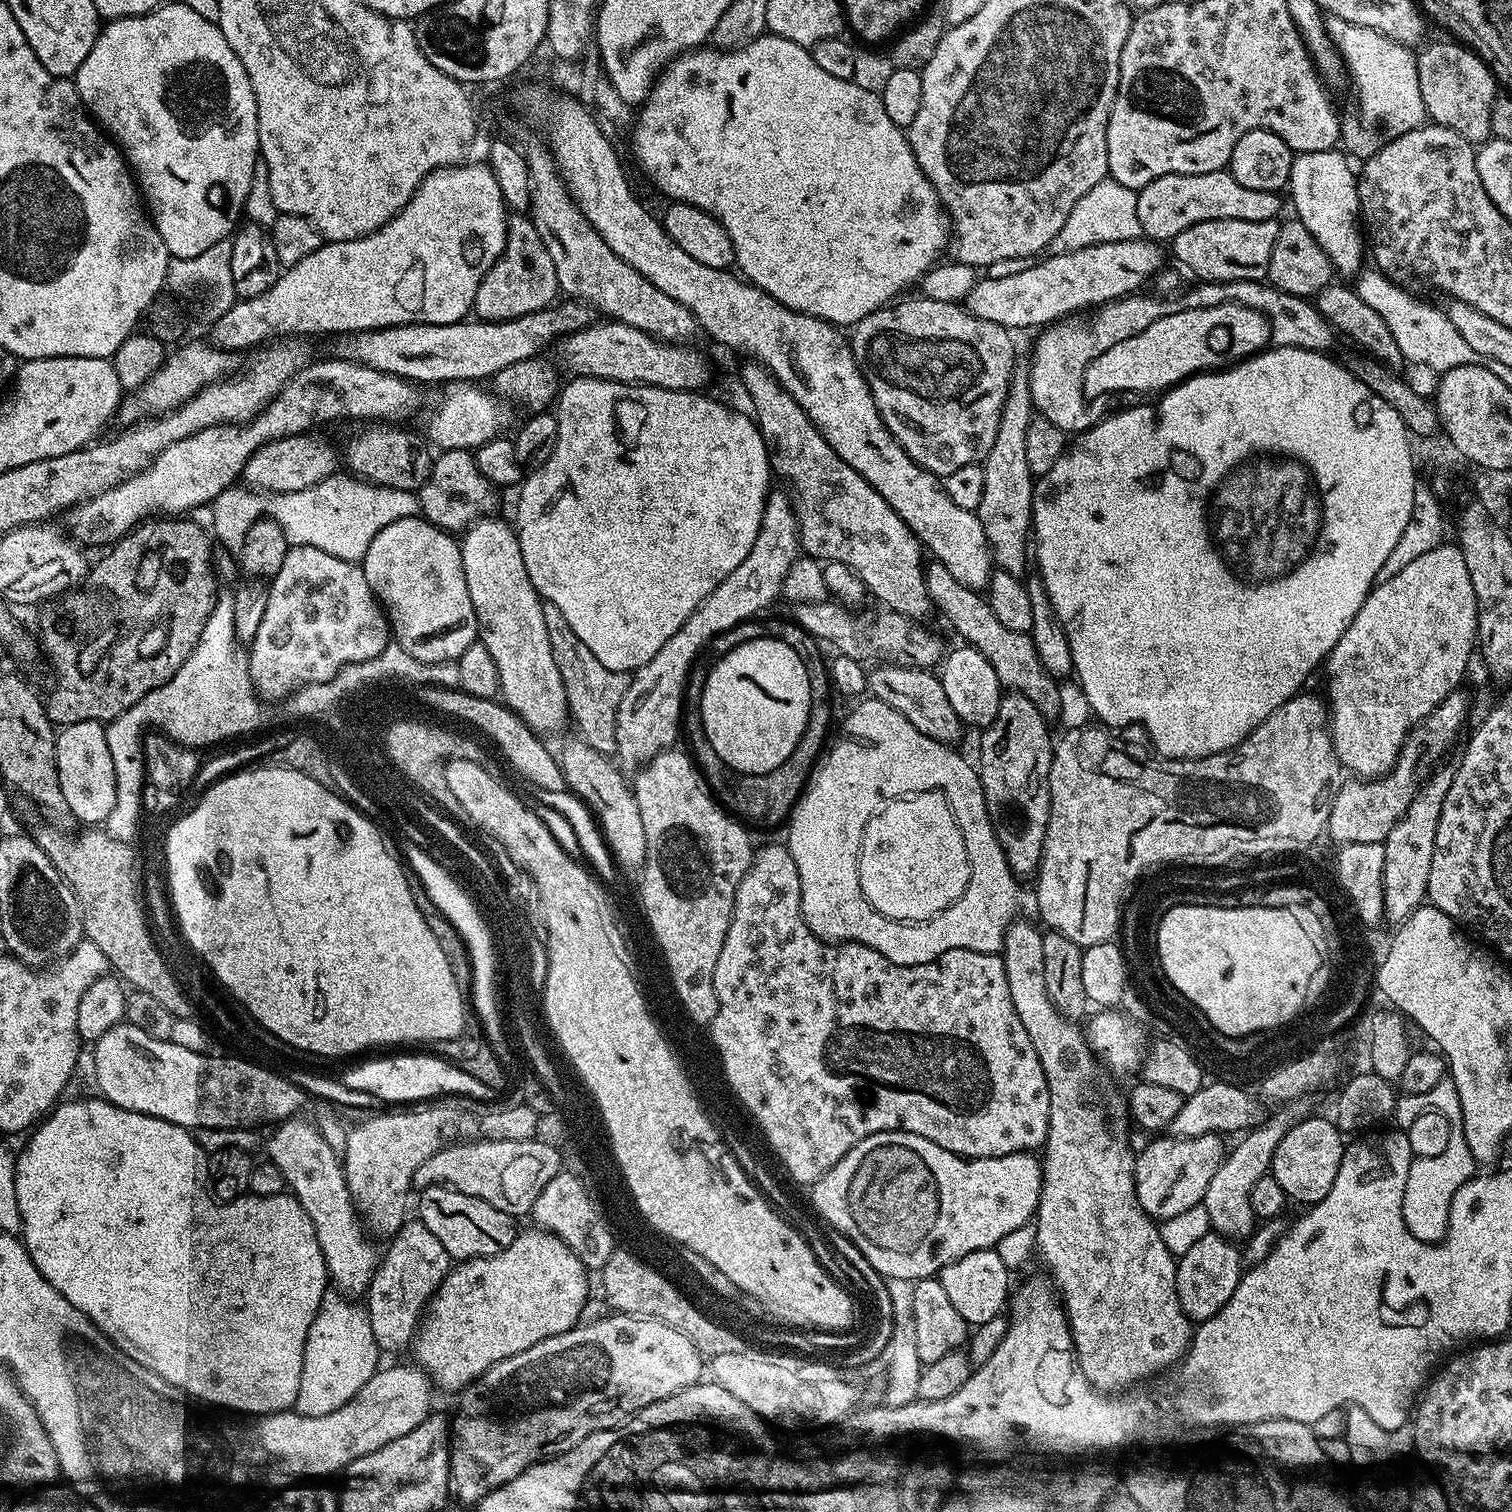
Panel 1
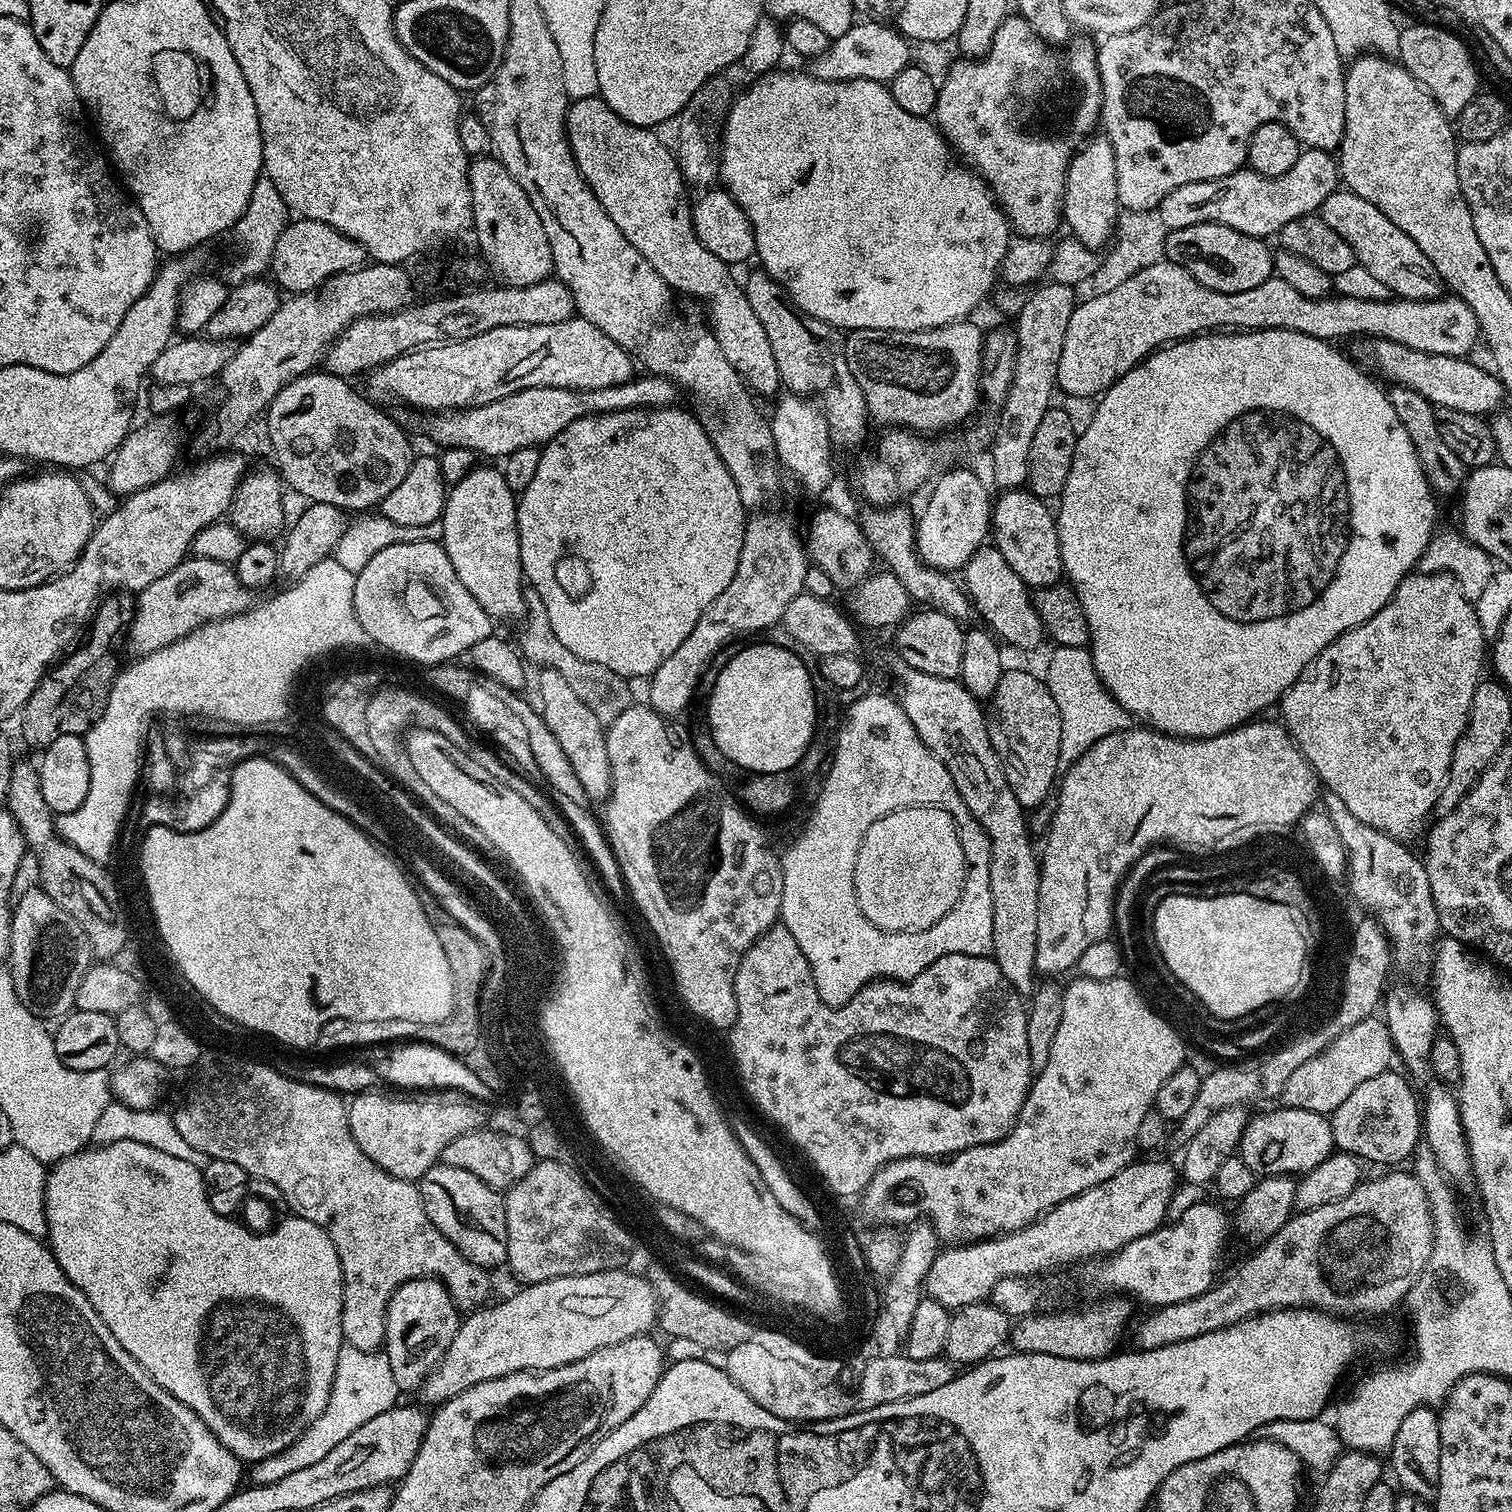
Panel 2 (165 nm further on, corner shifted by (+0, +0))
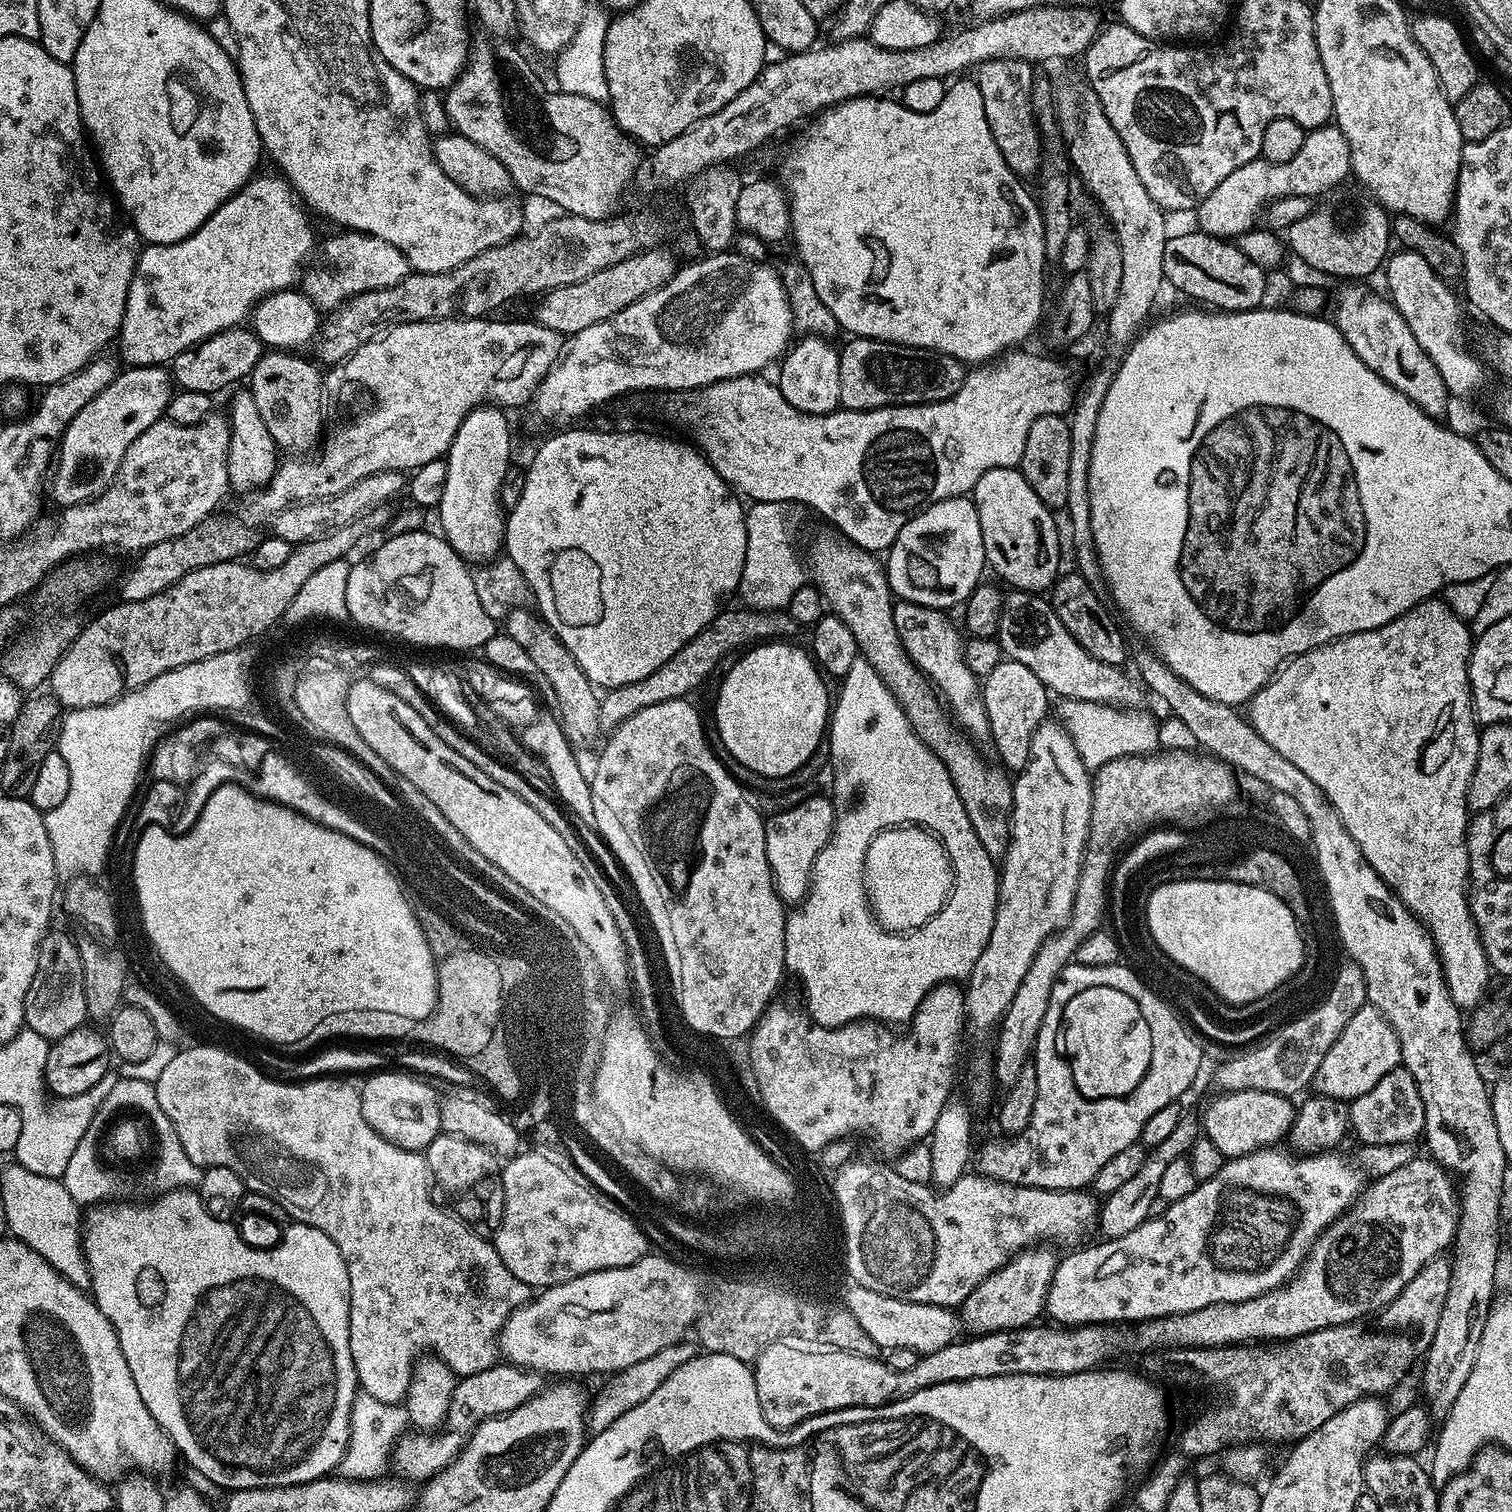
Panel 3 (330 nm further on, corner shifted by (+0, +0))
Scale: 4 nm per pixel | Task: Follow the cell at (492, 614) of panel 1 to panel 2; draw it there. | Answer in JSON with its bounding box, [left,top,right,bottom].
[442,466,526,621]

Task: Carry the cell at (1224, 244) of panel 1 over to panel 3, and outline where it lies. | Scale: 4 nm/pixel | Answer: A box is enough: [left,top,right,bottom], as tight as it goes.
[1162,230,1269,312]

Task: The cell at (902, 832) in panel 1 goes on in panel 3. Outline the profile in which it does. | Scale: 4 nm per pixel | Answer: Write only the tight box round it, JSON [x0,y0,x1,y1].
[864,828,952,932]

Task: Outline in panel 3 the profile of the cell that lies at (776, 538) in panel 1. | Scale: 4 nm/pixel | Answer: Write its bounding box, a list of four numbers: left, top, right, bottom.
[779,336,842,416]

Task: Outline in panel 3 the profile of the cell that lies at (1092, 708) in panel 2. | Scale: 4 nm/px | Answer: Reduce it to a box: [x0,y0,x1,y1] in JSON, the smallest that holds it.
[1059,699,1161,770]

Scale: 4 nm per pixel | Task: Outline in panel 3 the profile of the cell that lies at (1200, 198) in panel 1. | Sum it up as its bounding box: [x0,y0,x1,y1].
[1194,126,1352,238]

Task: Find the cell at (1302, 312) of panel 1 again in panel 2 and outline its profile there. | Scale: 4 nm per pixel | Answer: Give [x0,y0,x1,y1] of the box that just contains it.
[1351,338,1506,417]

